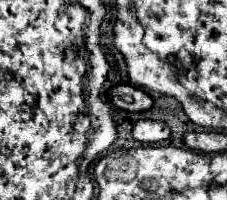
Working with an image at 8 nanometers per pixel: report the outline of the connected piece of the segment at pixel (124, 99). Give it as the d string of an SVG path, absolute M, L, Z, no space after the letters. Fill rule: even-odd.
M129 84L113 86L109 90L109 100L115 108L125 110L125 112L143 112L143 110L149 110L153 104L147 92L143 92L141 88L129 86Z

